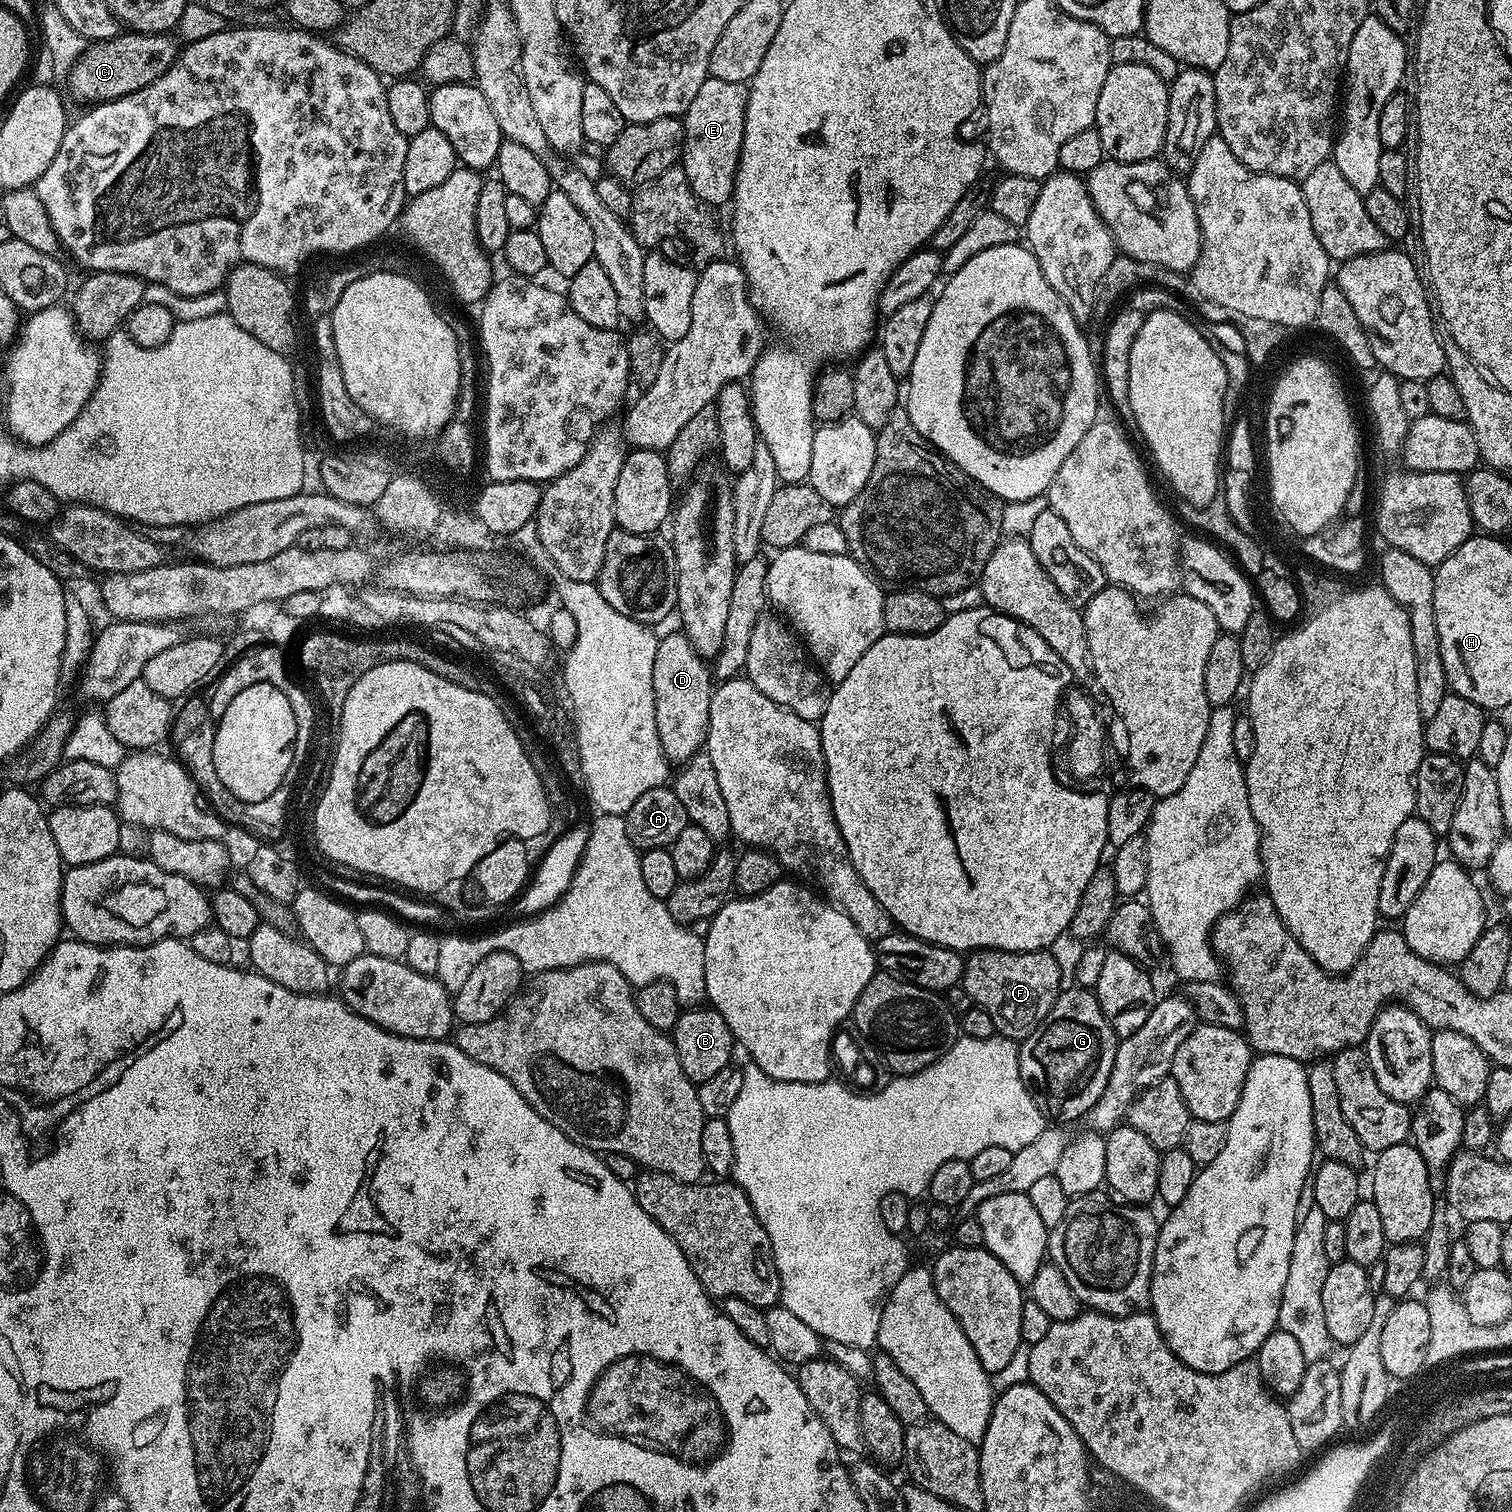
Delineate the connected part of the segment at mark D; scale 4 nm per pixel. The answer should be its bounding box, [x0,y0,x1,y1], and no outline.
[652,631,714,766]

